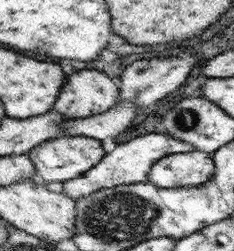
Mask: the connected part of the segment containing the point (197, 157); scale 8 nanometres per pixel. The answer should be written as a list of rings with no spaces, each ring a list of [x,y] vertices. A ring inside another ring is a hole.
[[[193,150],[162,157],[150,169],[153,185],[163,188],[195,187],[206,182],[215,169],[214,161],[207,152]]]

